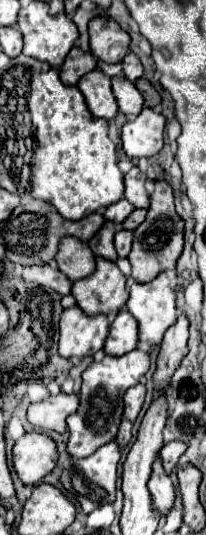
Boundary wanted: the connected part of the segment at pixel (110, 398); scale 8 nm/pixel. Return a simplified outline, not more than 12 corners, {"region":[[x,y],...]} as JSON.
{"region":[[146,351],[102,357],[82,373],[68,455],[116,439],[122,397],[150,369]]}

